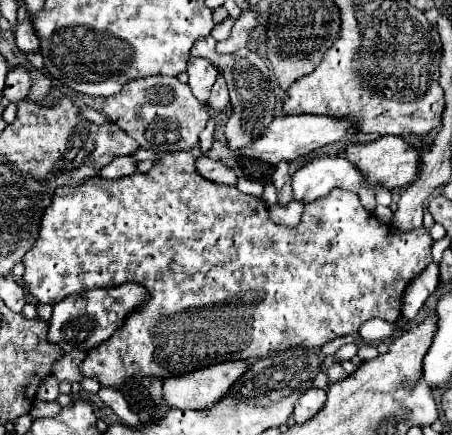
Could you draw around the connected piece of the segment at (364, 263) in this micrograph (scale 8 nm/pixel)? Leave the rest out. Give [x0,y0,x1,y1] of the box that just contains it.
[21,152,431,388]

